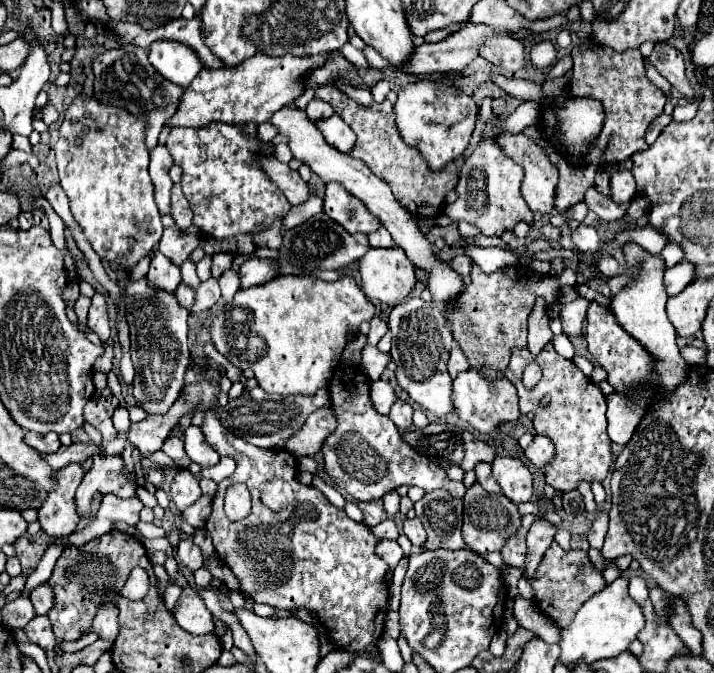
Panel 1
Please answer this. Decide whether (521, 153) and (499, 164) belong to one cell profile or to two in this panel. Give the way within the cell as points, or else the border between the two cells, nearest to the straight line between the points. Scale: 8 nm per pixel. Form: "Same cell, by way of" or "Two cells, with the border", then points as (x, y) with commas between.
Two cells, with the border (494, 139), (497, 144), (501, 145), (502, 151), (508, 157), (511, 157), (524, 168), (524, 180), (522, 181), (521, 190), (533, 214)

